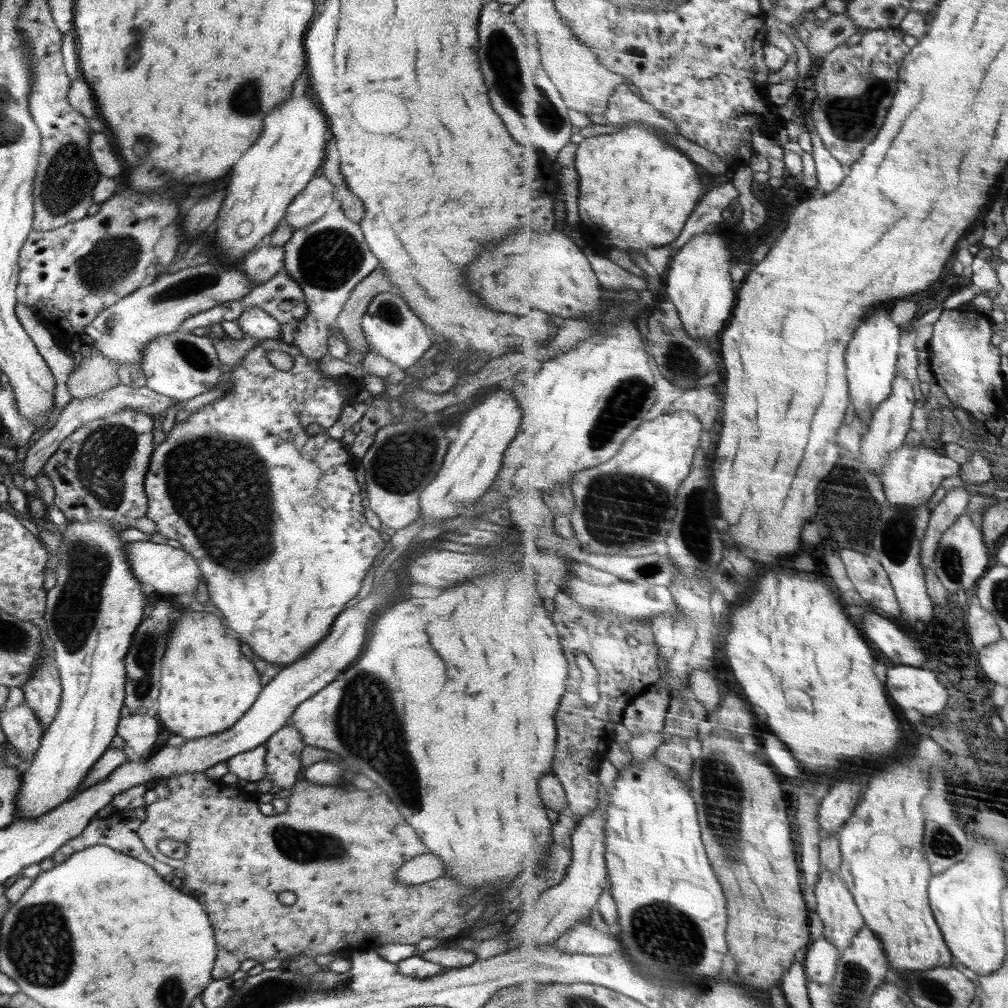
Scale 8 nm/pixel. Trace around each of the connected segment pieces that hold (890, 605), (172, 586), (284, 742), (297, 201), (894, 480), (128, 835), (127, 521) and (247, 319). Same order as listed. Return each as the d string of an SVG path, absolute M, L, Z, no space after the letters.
M846 548L840 556L845 563L849 578L861 596L887 615L897 620L903 613L889 572L882 561L867 554L867 551Z
M127 542L125 546L127 561L139 582L149 584L161 595L178 595L183 599L192 599L198 584L202 581L201 570L184 549L153 542Z
M285 724L265 742L265 778L282 789L292 788L300 771L300 753L306 746L298 729Z
M317 173L304 191L292 199L283 222L294 230L304 228L310 222L320 220L333 200L334 187L324 175Z
M908 444L897 452L890 454L890 459L882 471L884 475L884 484L886 484L886 494L892 502L892 506L922 506L937 501L940 497L942 482L950 476L960 475L960 462L956 462L950 456L942 456L936 448L928 444L919 444L918 449L912 444Z
M116 808L112 815L108 817L100 818L96 815L92 820L86 825L86 828L72 840L69 840L64 846L61 846L51 858L55 863L64 862L69 856L72 856L75 852L84 850L89 846L96 846L97 844L103 844L104 846L109 846L118 852L123 852L136 860L141 860L144 864L152 867L156 870L156 873L162 877L166 882L170 883L174 880L175 873L174 868L170 867L168 864L164 864L159 860L156 860L145 844L140 840L137 830L138 827L142 824L144 819L144 808L123 808L120 810Z
M122 410L85 423L60 443L56 453L40 472L53 484L53 504L62 510L68 522L88 523L92 522L92 519L96 522L102 520L102 524L112 524L110 528L122 532L134 527L137 518L145 516L148 505L144 479L150 467L150 455L154 453L155 448L152 443L153 425L154 420L145 412Z
M257 306L245 310L237 318L237 323L246 337L257 338L260 342L282 339L281 324Z

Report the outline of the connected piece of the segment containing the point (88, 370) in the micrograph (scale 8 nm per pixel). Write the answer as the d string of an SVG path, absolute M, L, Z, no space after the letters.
M92 346L92 355L83 359L80 367L70 374L67 388L72 398L94 397L114 388L120 379L117 365L110 362L97 348Z

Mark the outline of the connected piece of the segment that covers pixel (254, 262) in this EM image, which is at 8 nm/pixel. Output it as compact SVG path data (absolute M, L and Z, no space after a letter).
M267 242L260 244L242 260L242 271L255 284L262 284L276 273L283 272L284 253L282 246L271 246Z

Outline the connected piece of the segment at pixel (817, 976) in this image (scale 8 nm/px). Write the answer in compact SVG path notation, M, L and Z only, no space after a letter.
M828 939L814 942L807 954L805 967L809 980L823 984L833 984L839 969L842 952Z

